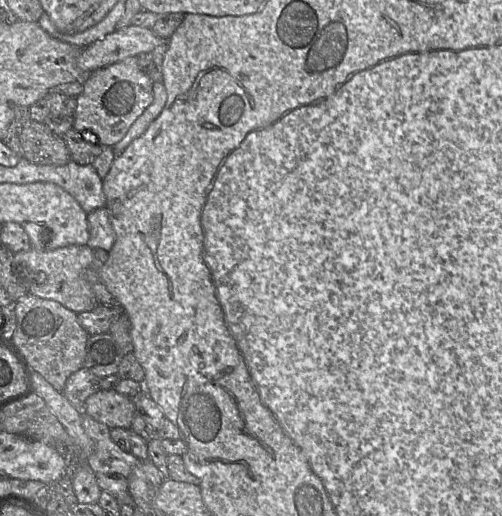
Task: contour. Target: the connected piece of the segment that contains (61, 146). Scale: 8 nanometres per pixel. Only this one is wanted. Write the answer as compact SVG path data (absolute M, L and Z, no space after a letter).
M30 120L21 133L23 157L33 164L63 166L71 161L63 137L56 135L42 122Z

